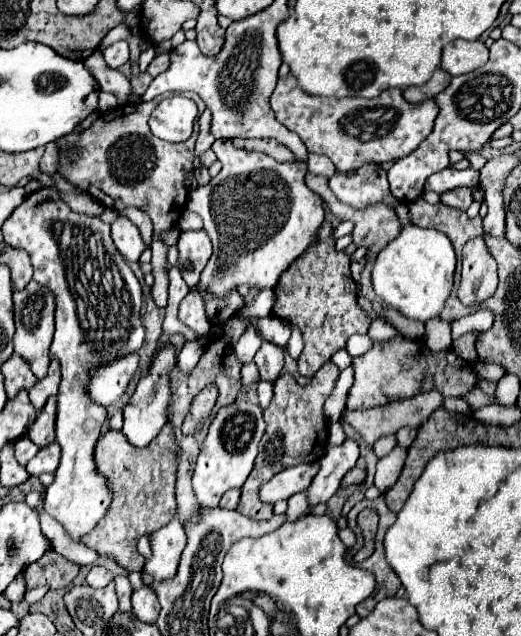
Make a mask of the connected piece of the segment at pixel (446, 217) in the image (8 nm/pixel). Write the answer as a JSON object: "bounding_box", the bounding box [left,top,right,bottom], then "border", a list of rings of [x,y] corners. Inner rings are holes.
{"bounding_box":[408,197,484,245],"border":[[[420,197],[414,203],[410,203],[408,207],[410,207],[412,221],[416,225],[440,229],[442,233],[446,233],[450,237],[450,241],[454,245],[464,245],[468,239],[478,237],[478,235],[484,235],[482,217],[470,219],[466,215],[466,211],[448,207],[442,201],[436,203],[436,205],[432,205],[432,203],[426,203]]]}

